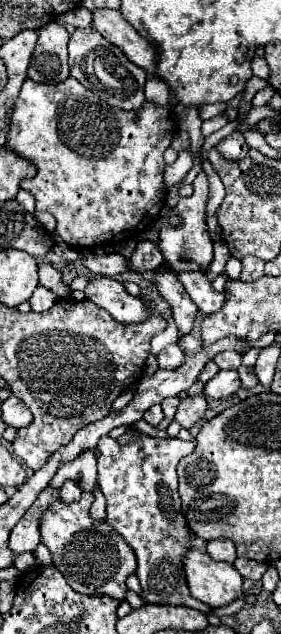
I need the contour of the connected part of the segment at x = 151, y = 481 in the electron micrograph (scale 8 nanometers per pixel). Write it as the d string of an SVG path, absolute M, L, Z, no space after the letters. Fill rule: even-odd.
M104 436L98 442L100 458L98 458L98 486L102 494L106 496L106 522L132 546L138 568L136 576L142 586L142 600L146 604L174 604L174 606L188 606L196 608L204 614L208 614L212 608L196 598L192 598L184 574L184 558L188 554L190 546L190 526L182 514L180 508L180 494L178 494L178 478L176 478L176 466L178 462L192 454L196 444L194 442L164 442L162 438L152 436L140 436L136 442L120 446L114 438Z

